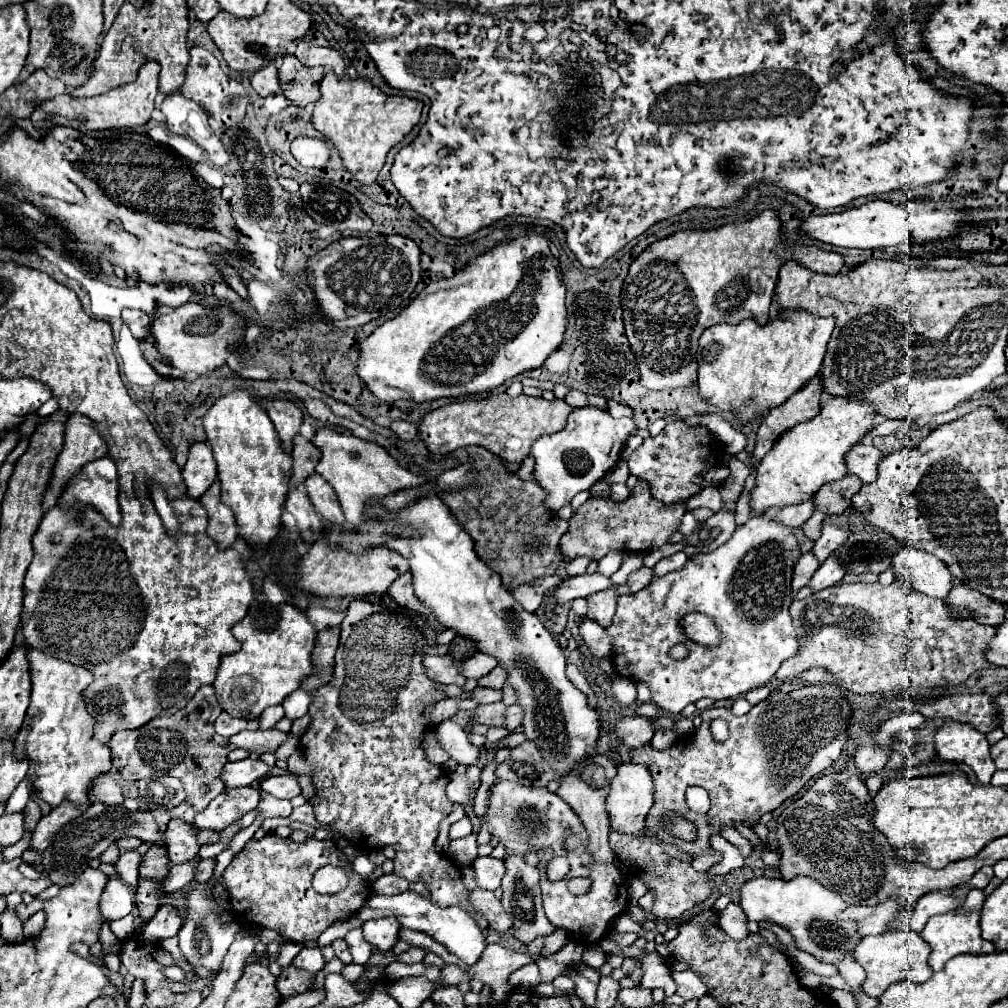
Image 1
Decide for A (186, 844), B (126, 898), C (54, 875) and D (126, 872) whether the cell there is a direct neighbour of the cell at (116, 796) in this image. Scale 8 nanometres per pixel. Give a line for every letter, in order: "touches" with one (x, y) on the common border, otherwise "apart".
A: apart
B: apart
C: touches (96, 802)
D: apart

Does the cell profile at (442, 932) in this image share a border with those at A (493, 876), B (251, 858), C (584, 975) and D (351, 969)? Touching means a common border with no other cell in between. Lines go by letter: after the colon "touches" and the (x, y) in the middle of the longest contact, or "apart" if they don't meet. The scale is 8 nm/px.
A: apart
B: touches (364, 903)
C: apart
D: apart

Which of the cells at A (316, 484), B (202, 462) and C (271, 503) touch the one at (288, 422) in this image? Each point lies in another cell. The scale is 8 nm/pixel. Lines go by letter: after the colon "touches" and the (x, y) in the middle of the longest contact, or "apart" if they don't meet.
A: apart
B: apart
C: touches (275, 430)

